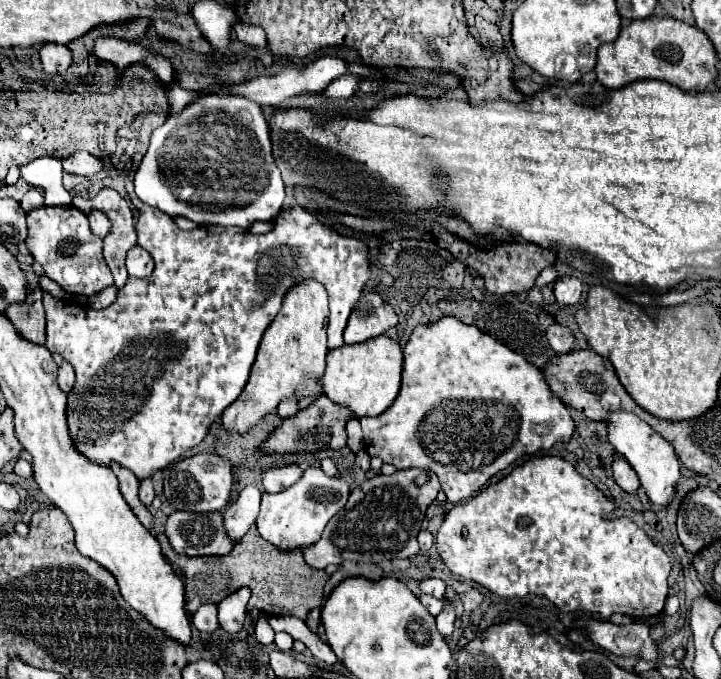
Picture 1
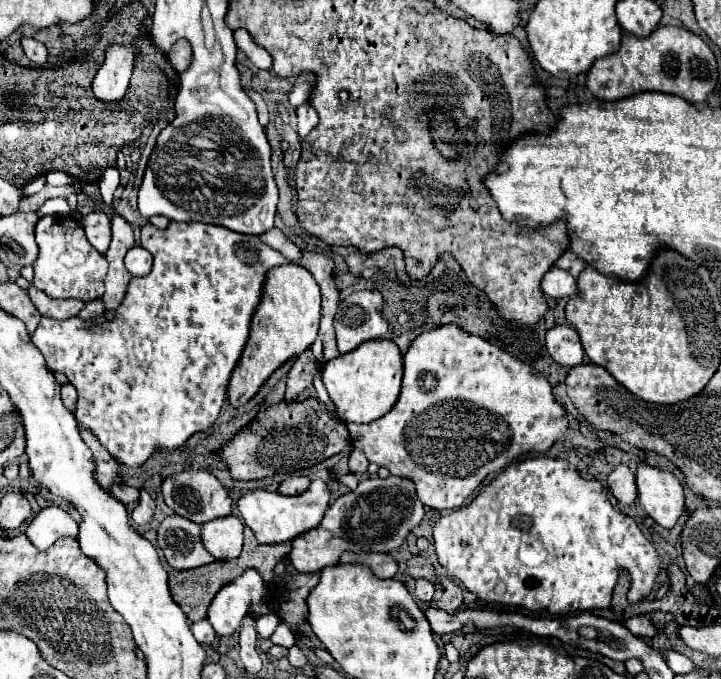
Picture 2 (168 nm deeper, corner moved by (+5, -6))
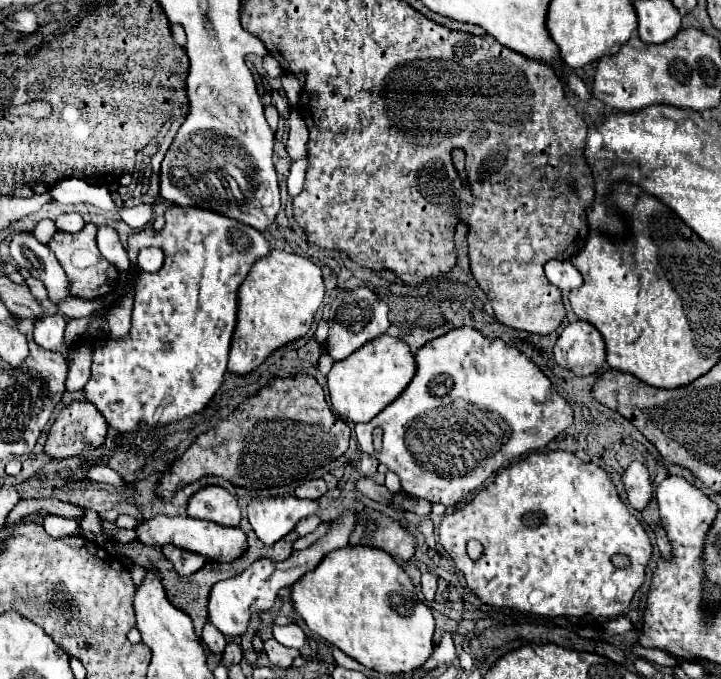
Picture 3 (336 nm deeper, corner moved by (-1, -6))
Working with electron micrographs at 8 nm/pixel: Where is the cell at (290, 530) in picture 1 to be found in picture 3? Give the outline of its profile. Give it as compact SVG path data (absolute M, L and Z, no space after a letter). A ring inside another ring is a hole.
M293 496L265 498L265 500L253 500L247 506L247 516L257 538L263 544L271 546L285 534L289 534L301 518L315 514L317 508L319 508L317 502Z

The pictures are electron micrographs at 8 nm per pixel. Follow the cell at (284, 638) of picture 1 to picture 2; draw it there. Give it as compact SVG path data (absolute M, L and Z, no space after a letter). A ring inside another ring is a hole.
M281 622L277 626L277 630L273 632L273 636L271 636L271 642L277 644L277 646L283 646L283 648L291 648L295 644L295 634L287 624Z

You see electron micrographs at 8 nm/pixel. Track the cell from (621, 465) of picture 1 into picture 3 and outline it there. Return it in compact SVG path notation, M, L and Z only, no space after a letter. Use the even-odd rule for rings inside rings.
M631 462L631 466L623 474L623 484L627 490L629 504L635 510L643 510L653 496L653 484L651 484L649 470L641 462Z

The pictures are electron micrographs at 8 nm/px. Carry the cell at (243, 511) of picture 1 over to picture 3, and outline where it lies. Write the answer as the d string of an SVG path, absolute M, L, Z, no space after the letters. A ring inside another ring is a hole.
M153 516L137 526L137 540L149 546L165 546L173 544L185 550L191 550L193 554L203 554L209 560L215 562L233 562L239 558L247 548L247 536L241 528L225 528L215 522L207 520L193 520L189 516Z

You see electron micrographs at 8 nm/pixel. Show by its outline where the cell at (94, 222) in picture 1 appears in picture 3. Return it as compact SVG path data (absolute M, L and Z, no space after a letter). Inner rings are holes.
M99 226L97 232L97 244L99 244L99 252L103 254L103 258L107 258L111 264L115 264L119 270L127 270L131 266L127 252L115 232L115 228L111 226Z

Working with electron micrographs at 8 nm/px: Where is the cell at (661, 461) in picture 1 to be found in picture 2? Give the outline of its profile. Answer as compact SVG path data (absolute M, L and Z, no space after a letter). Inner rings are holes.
M639 458L635 478L639 502L645 514L663 528L673 528L685 508L683 486L675 474L659 466L651 466L647 458Z

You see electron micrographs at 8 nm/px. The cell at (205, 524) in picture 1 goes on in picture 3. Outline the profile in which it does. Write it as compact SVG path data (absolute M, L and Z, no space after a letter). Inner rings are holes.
M171 544L163 546L161 552L163 552L163 556L173 564L175 572L179 572L181 576L191 576L191 574L195 574L195 572L207 562L205 556L199 556L199 554L181 550L181 548L171 546Z

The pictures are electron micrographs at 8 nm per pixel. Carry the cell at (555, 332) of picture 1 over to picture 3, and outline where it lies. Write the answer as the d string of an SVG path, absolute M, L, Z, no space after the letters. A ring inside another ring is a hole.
M587 320L569 324L555 342L555 362L577 376L597 374L605 364L605 340Z

